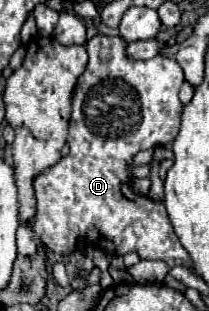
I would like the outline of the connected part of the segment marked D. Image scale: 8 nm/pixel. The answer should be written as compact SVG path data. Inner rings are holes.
M98 34L94 36L92 40L88 40L86 44L86 50L88 50L88 66L84 70L84 74L78 78L78 84L74 88L74 96L72 96L72 118L70 118L70 134L68 134L68 146L70 146L70 154L66 158L62 158L62 162L58 164L58 172L42 172L36 180L34 180L34 198L36 198L36 216L32 220L32 230L36 234L36 238L48 246L52 252L58 252L58 254L70 254L74 252L78 246L82 244L98 244L100 250L104 252L110 252L114 256L124 256L128 252L138 252L140 258L146 258L146 260L164 260L168 266L176 266L176 264L182 264L182 266L192 266L192 260L188 256L188 252L182 248L178 236L174 234L172 230L172 224L168 220L168 214L166 214L166 206L164 202L154 202L150 198L144 198L144 196L138 196L136 200L136 194L132 192L130 188L130 176L128 176L128 164L132 162L132 158L140 152L140 150L146 150L146 148L152 148L152 146L164 146L168 142L172 142L176 136L178 136L178 126L180 126L180 114L182 114L182 104L178 100L178 90L180 86L184 84L184 74L182 74L182 68L178 66L178 62L174 62L174 58L170 56L164 56L164 54L158 54L150 60L134 60L130 56L126 56L126 40L120 38L120 36L104 36L104 34Z

